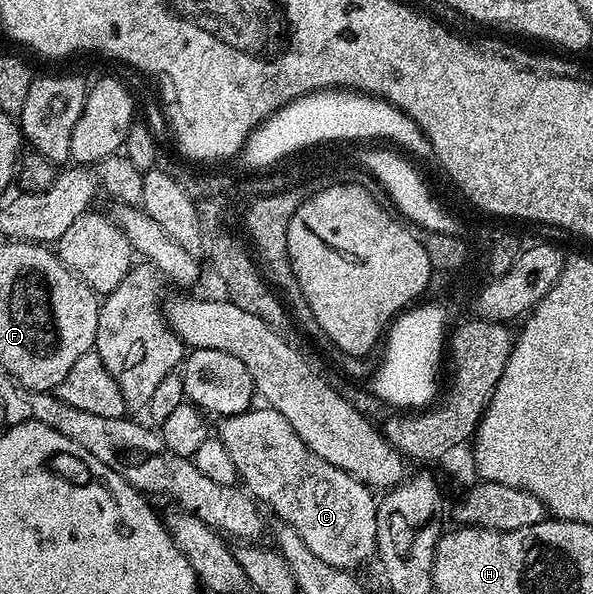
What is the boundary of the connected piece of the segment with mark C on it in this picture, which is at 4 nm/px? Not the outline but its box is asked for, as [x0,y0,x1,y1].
[217,406,378,570]

